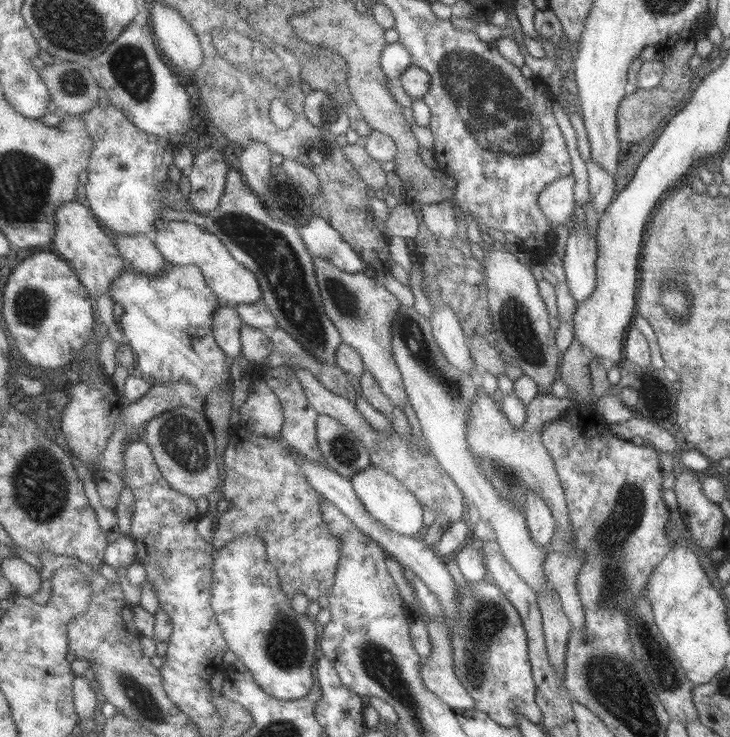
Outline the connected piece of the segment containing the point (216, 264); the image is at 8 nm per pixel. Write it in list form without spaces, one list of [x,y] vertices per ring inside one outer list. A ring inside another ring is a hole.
[[[160,219],[157,220],[156,225],[157,234],[155,234],[153,242],[169,264],[201,267],[209,287],[217,293],[222,303],[255,304],[259,300],[264,300],[263,289],[261,289],[261,283],[259,283],[256,273],[237,261],[219,236],[207,231],[204,226],[197,226],[189,221],[164,222]]]

